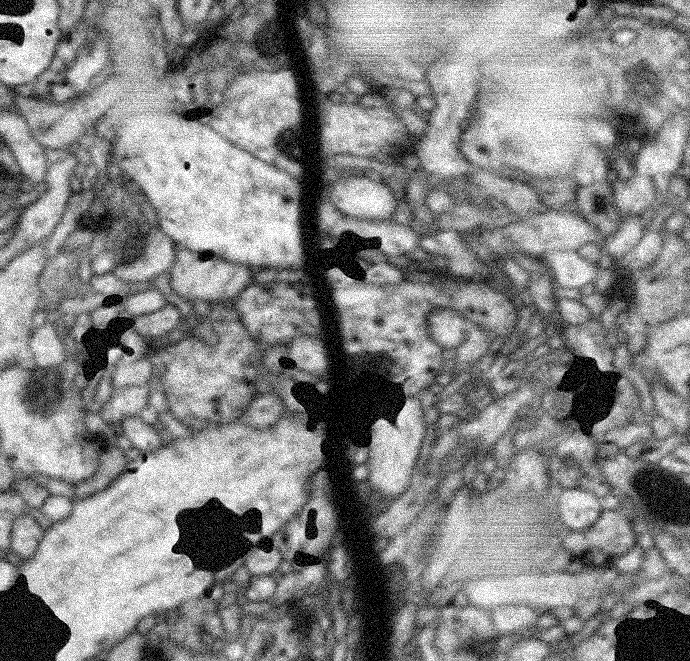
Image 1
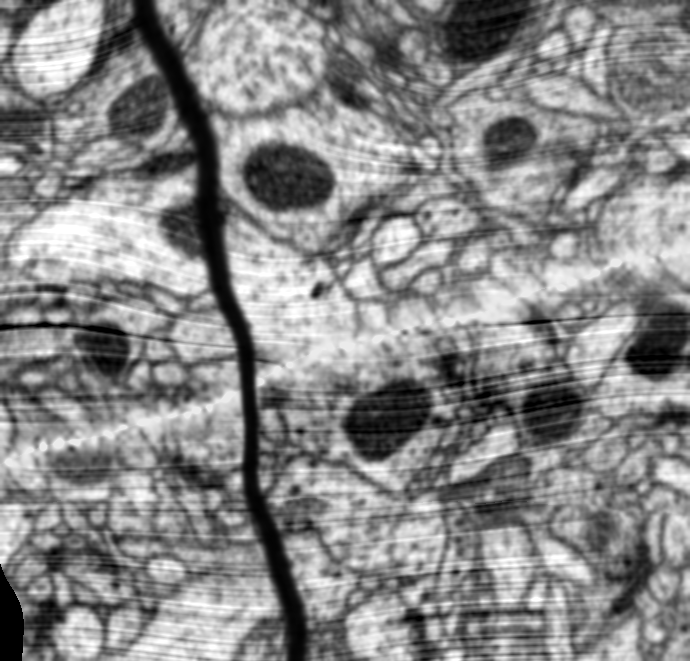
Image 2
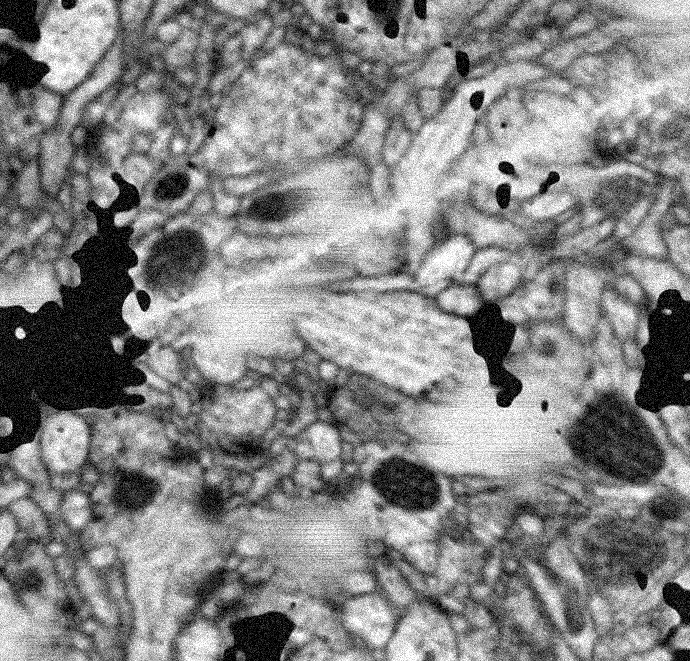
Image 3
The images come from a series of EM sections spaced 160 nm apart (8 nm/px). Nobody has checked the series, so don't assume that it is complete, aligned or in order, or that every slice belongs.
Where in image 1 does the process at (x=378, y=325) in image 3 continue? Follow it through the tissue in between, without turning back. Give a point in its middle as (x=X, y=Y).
(x=209, y=196)

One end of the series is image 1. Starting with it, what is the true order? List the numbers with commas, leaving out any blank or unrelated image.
1, 2, 3

